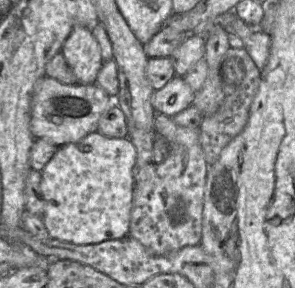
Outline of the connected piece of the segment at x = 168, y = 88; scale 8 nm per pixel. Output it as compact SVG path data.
M175 76L162 89L154 91L152 106L157 113L172 118L193 103L195 94L183 77Z

